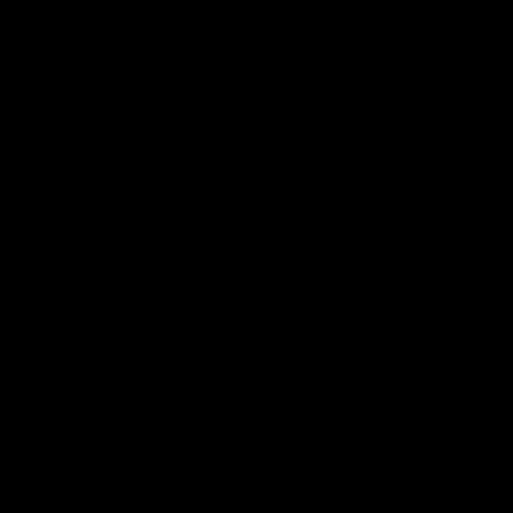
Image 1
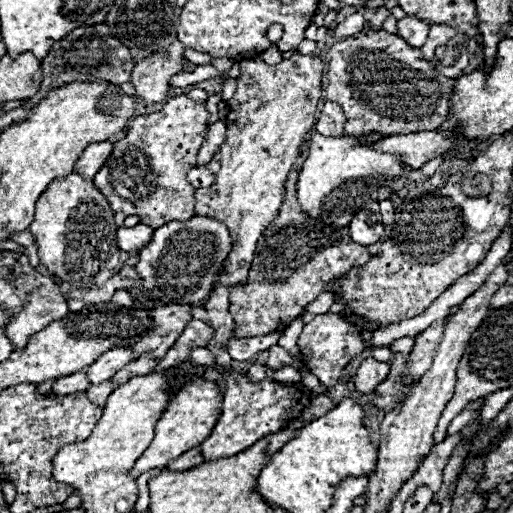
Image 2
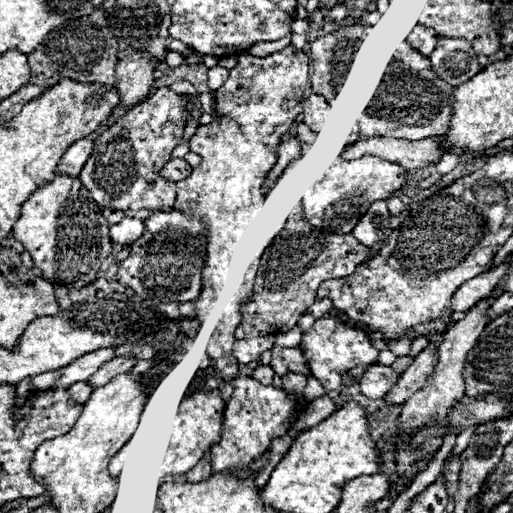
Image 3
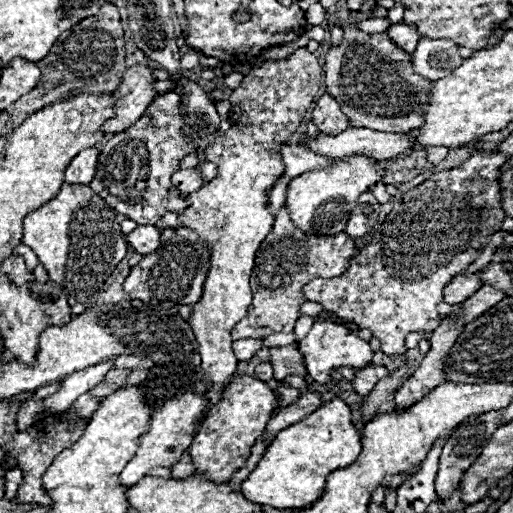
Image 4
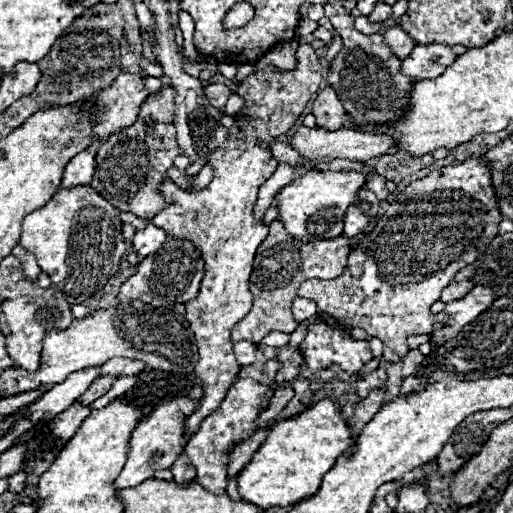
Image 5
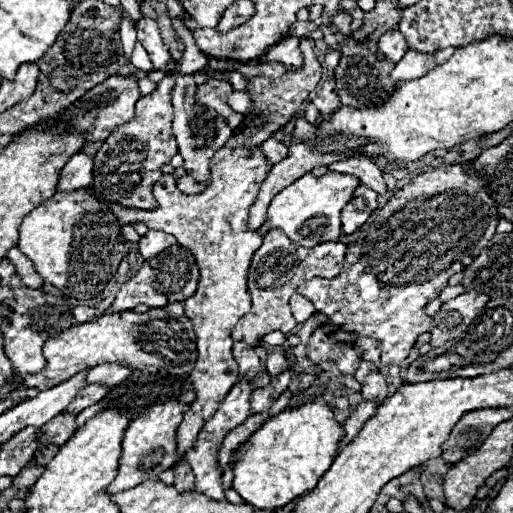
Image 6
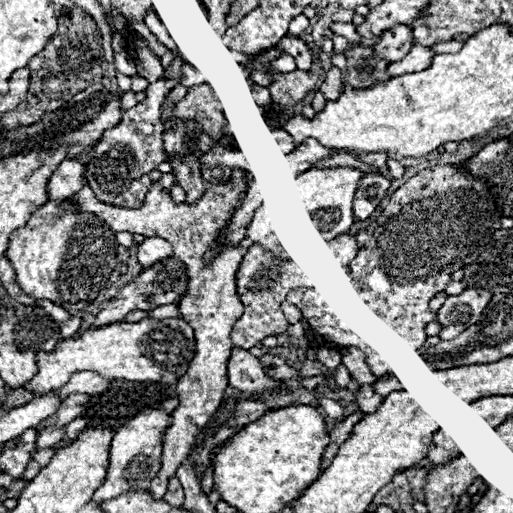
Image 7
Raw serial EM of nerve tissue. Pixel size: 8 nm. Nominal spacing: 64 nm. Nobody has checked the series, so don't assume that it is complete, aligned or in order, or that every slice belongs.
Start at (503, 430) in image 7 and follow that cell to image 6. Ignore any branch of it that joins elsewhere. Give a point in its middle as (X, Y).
(462, 484)

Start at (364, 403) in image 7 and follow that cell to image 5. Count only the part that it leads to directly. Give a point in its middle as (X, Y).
(371, 381)

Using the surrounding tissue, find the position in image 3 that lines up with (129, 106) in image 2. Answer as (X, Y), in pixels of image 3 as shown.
(117, 100)

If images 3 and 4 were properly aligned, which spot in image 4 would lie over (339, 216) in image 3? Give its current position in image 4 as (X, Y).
(332, 212)

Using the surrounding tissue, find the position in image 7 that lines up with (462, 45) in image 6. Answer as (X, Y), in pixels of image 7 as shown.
(478, 33)

